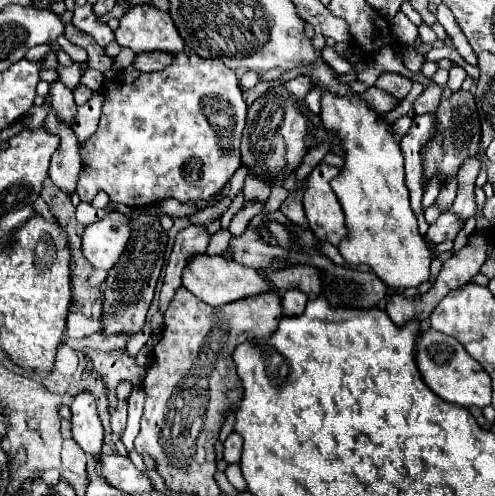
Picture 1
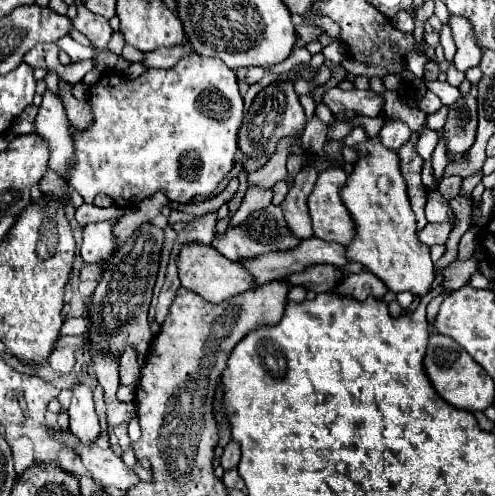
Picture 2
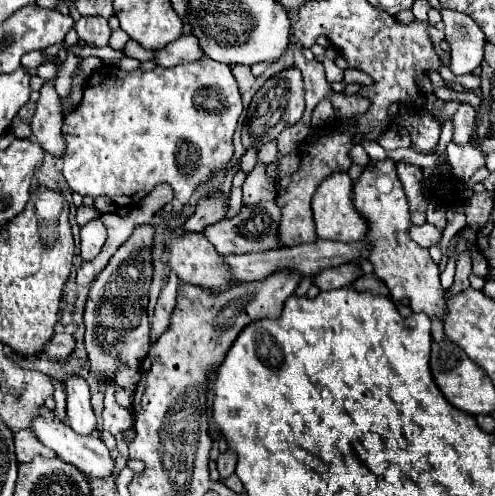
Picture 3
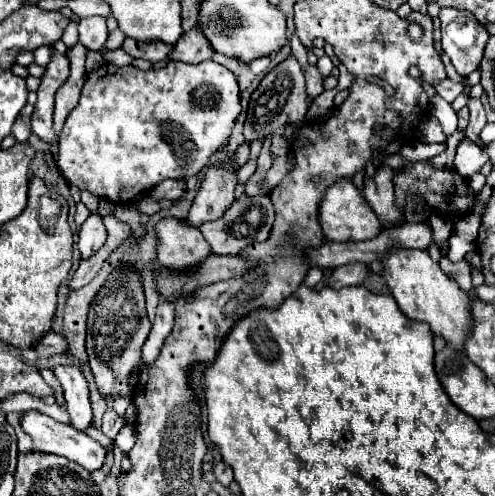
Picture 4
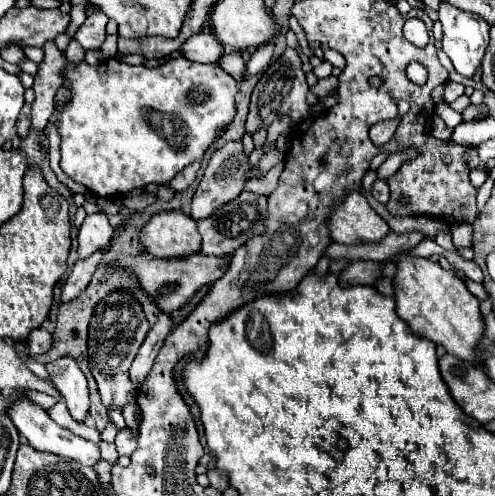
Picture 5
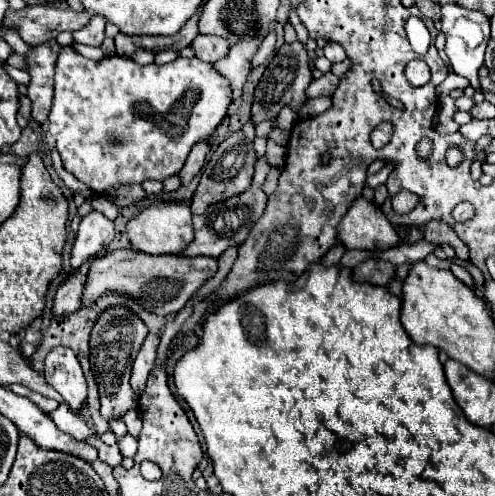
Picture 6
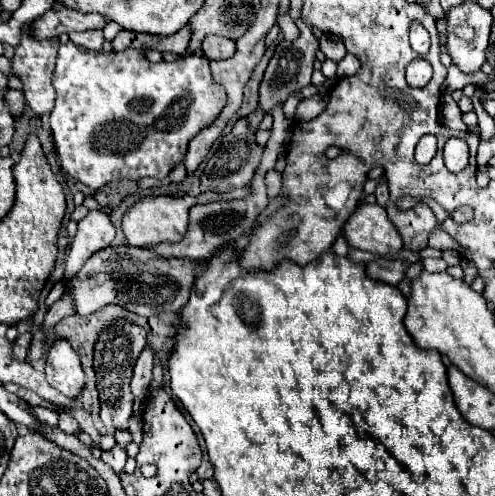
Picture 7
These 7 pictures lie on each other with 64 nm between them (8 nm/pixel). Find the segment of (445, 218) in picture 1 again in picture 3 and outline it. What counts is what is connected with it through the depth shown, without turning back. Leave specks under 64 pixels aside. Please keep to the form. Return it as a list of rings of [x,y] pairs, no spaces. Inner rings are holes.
[[[426,222],[424,226],[412,226],[410,228],[410,238],[420,246],[430,248],[432,244],[438,244],[442,240],[442,230]]]

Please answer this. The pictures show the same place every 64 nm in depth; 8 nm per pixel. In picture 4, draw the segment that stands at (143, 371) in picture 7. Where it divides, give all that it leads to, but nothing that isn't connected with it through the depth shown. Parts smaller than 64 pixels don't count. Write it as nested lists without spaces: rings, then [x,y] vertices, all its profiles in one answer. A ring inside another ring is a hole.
[[[160,300],[158,308],[156,308],[156,318],[152,322],[150,336],[144,344],[140,368],[148,366],[148,364],[152,364],[152,360],[156,360],[156,356],[160,354],[160,346],[164,344],[164,338],[170,334],[172,326],[174,326],[174,302]]]

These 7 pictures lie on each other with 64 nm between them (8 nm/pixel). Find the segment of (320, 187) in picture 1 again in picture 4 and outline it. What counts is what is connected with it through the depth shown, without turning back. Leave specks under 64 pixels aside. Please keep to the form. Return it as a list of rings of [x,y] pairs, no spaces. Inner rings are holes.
[[[338,178],[324,194],[318,206],[318,218],[324,232],[324,238],[332,242],[352,242],[352,240],[370,240],[382,232],[382,226],[376,214],[364,204],[362,194],[348,178]]]

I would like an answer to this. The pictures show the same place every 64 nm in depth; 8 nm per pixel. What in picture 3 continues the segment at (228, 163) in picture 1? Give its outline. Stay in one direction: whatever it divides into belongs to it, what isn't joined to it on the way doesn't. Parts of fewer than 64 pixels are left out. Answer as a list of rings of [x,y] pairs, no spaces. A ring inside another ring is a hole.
[[[208,56],[190,64],[154,68],[150,72],[122,72],[116,66],[106,66],[106,70],[96,74],[96,84],[90,82],[84,90],[80,106],[64,118],[62,130],[68,144],[62,156],[64,178],[70,190],[90,198],[108,196],[120,208],[140,204],[162,182],[172,186],[174,198],[180,204],[186,204],[198,186],[226,170],[234,154],[232,136],[240,114],[242,98],[230,66]]]

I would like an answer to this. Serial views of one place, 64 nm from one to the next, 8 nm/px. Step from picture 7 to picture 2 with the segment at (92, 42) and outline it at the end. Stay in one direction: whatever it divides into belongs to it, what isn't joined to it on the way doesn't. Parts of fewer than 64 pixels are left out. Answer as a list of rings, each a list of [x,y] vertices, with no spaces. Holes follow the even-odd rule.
[[[76,2],[76,8],[78,8],[78,14],[76,14],[76,18],[72,20],[74,28],[76,28],[78,32],[82,32],[84,36],[88,36],[94,46],[106,48],[106,44],[108,44],[108,40],[110,40],[110,36],[112,36],[112,28],[110,28],[108,20],[102,18],[102,16],[92,14],[82,2]]]

